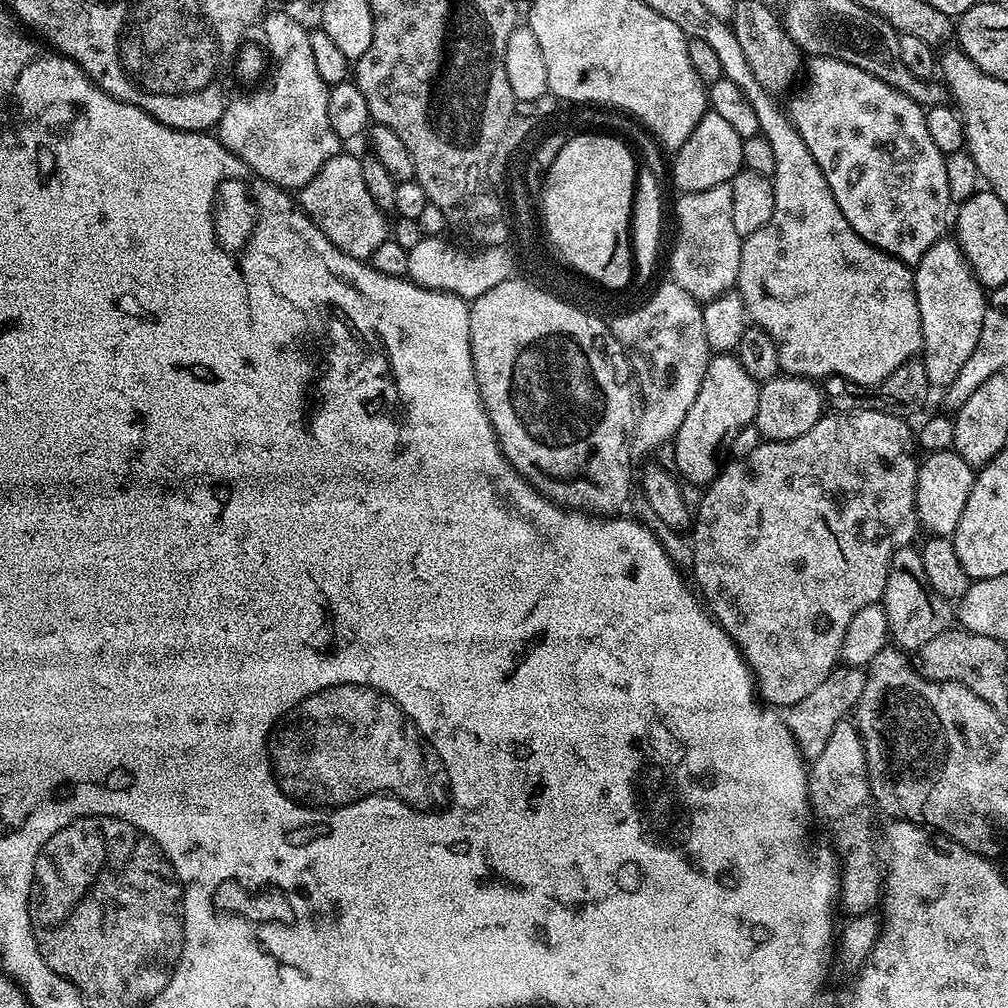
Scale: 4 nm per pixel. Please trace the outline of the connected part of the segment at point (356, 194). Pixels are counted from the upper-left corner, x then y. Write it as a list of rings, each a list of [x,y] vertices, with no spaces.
[[[341,154],[330,158],[306,182],[304,188],[299,189],[298,203],[300,208],[312,222],[338,246],[340,252],[353,256],[356,260],[371,261],[374,250],[382,246],[390,238],[390,220],[385,212],[375,205],[374,198],[366,190],[366,181],[362,178],[361,157]]]

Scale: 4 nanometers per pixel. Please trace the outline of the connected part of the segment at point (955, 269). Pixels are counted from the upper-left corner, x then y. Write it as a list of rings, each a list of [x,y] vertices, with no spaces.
[[[952,238],[939,240],[930,246],[930,250],[926,250],[920,263],[915,265],[914,279],[924,339],[922,359],[926,374],[933,389],[946,390],[954,378],[958,378],[958,370],[962,370],[966,358],[974,354],[974,346],[978,346],[978,334],[982,334],[986,307],[986,289],[976,279],[972,267],[960,252],[959,244]]]

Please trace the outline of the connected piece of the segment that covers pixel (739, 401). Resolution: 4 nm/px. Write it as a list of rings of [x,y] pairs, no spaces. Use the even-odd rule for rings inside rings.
[[[716,354],[709,359],[702,386],[698,386],[698,398],[694,398],[694,406],[682,418],[682,426],[678,426],[670,444],[676,459],[675,471],[684,475],[689,485],[707,486],[715,480],[722,467],[720,455],[729,451],[734,434],[755,421],[759,393],[760,384],[746,374],[735,355]]]

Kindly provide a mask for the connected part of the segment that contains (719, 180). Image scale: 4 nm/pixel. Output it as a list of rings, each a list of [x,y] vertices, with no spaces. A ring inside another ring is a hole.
[[[711,110],[705,112],[698,126],[694,126],[690,138],[686,138],[686,142],[682,142],[673,155],[676,157],[672,160],[672,180],[680,187],[679,191],[710,190],[710,186],[722,186],[733,180],[744,168],[743,141],[744,137],[722,119],[722,114]]]

